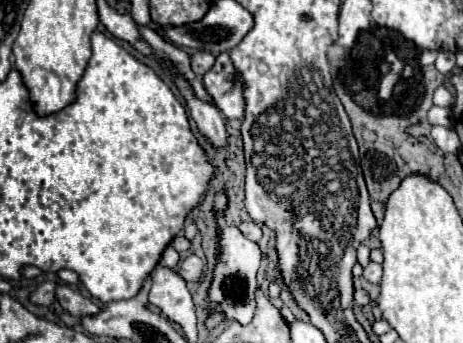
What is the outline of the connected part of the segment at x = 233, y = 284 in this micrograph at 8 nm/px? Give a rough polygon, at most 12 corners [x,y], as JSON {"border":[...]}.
{"border":[[227,226],[207,300],[247,324],[261,250]]}

